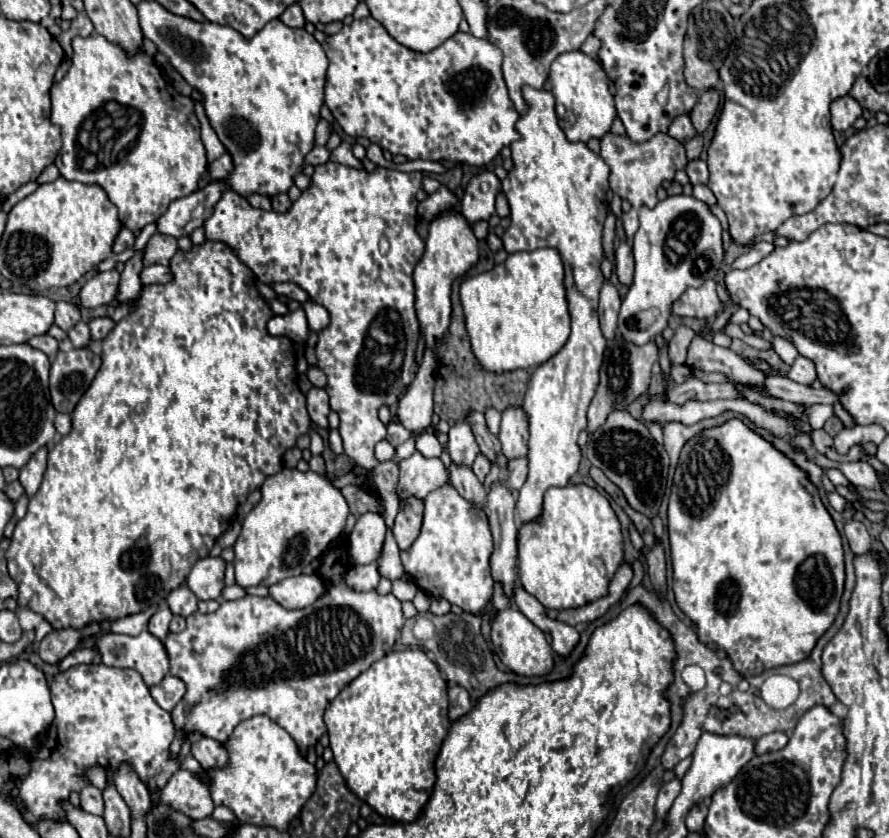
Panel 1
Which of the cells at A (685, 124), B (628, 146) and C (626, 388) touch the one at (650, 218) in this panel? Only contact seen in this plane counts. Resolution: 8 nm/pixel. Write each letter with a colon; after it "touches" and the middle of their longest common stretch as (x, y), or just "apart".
A: apart
B: touches (637, 216)
C: touches (632, 342)

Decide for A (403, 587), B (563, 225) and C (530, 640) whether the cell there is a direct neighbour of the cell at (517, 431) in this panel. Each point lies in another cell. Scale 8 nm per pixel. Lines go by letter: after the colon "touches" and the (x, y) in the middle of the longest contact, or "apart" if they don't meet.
A: apart
B: touches (528, 428)
C: apart

